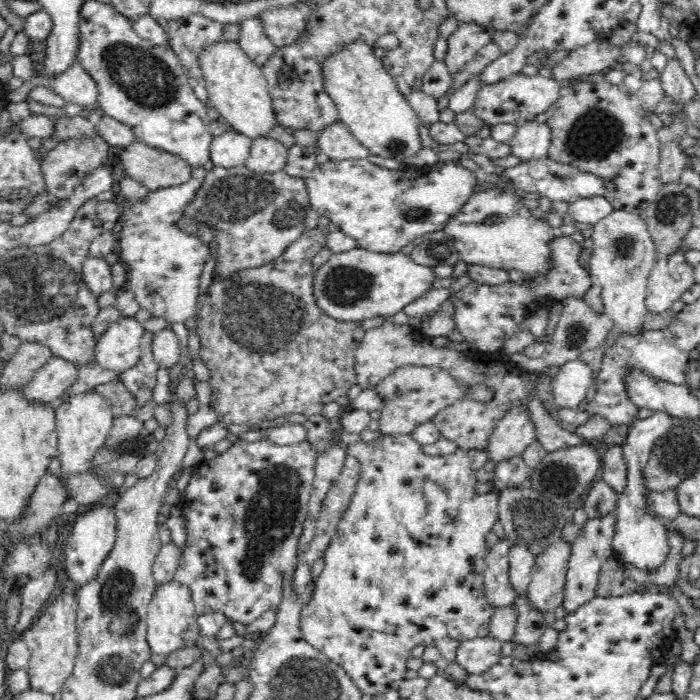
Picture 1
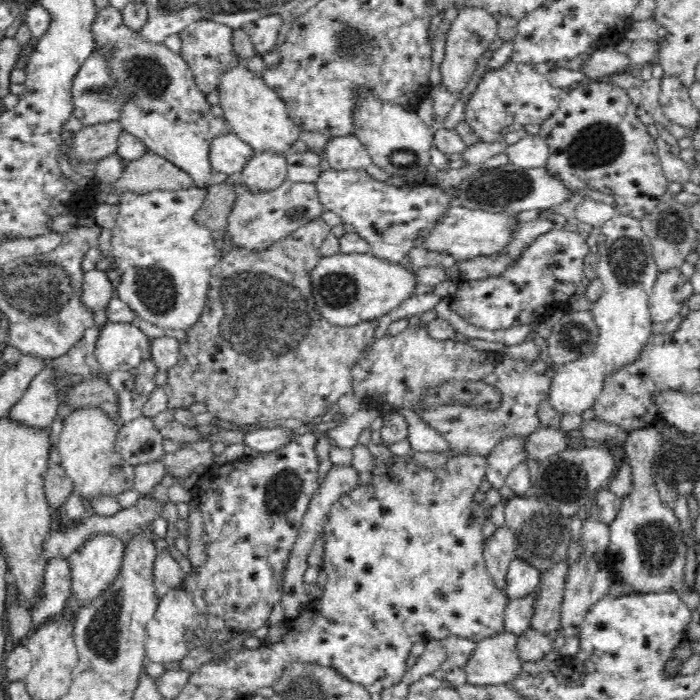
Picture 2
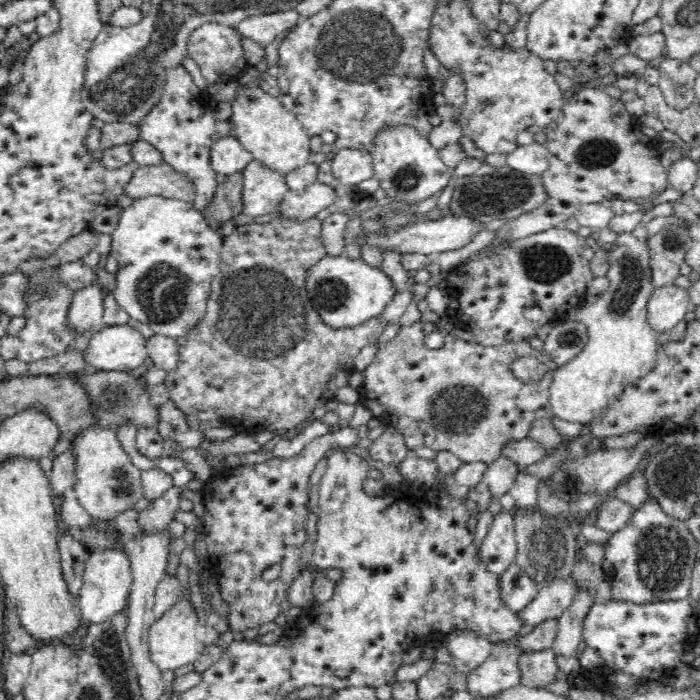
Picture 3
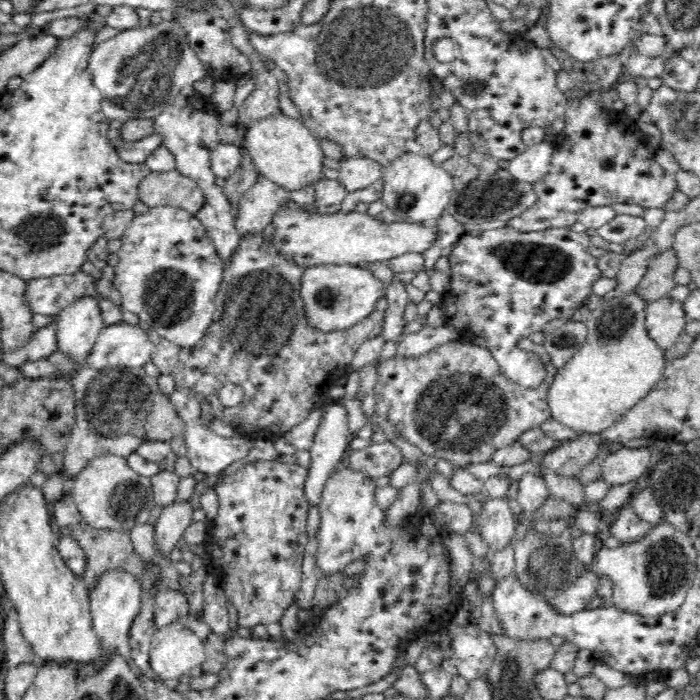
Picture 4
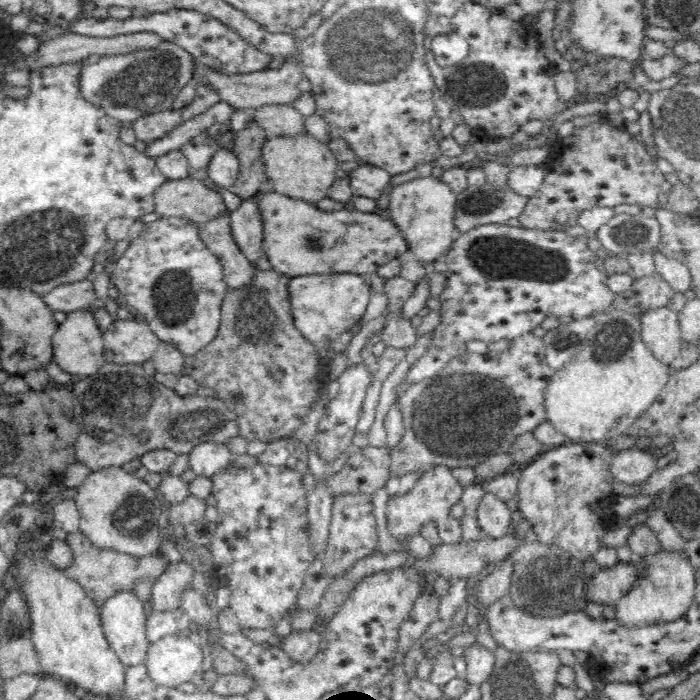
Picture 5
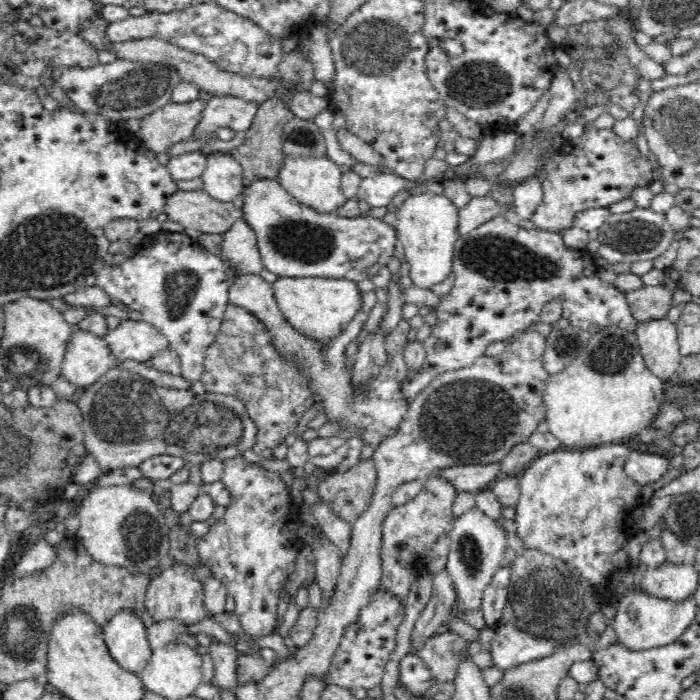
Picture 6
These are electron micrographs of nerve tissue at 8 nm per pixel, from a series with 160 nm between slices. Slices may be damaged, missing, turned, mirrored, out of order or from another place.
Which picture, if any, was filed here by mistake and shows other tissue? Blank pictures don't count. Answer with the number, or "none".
none

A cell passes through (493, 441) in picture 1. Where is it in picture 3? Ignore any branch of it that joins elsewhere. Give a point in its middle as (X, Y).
(500, 476)

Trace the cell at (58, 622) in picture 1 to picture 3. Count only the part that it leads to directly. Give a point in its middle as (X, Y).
(55, 669)

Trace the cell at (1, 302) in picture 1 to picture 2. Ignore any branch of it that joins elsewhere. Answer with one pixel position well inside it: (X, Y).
(41, 295)

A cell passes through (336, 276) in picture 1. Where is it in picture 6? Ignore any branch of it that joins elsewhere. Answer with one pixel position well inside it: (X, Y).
(321, 309)

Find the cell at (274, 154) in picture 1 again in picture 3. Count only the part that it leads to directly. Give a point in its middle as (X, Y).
(264, 191)

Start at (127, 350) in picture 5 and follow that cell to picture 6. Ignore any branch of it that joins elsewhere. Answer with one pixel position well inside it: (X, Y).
(130, 340)

